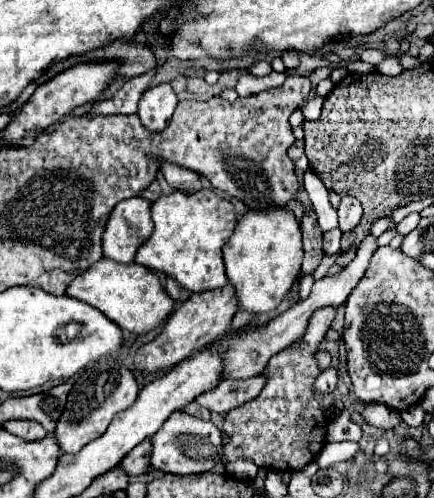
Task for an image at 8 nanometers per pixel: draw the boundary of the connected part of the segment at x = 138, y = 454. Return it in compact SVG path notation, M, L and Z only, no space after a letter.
M150 439L142 441L138 447L134 447L126 459L122 459L120 467L128 473L128 475L140 475L146 473L150 469Z

